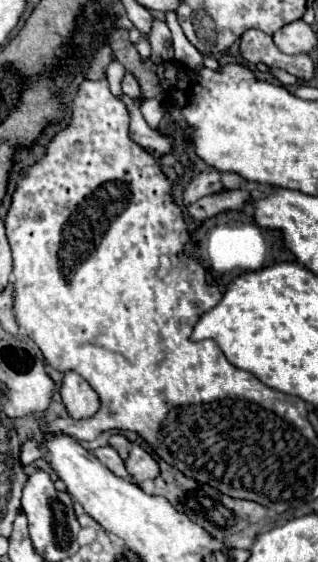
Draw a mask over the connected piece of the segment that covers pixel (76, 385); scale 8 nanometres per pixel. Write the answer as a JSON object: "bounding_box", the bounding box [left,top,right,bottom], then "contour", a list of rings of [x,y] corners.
{"bounding_box":[59,372,99,420],"contour":[[[67,372],[63,376],[63,382],[59,386],[59,394],[65,404],[65,410],[75,420],[91,418],[99,410],[97,392],[89,386],[89,382],[85,378],[81,378],[75,372]]]}

